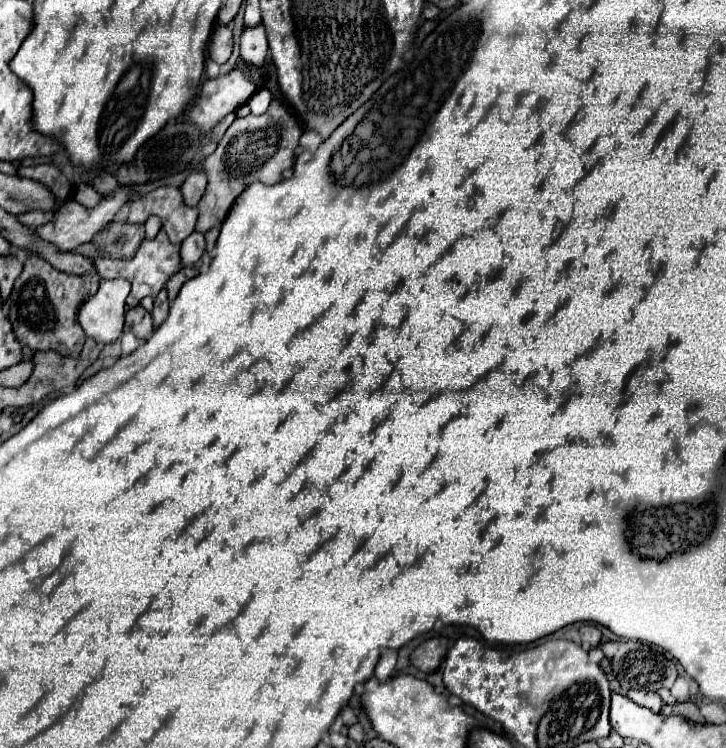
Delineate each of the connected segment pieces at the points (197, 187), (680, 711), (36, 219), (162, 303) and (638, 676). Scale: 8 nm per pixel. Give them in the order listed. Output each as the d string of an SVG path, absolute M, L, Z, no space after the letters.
M192 171L192 173L184 179L180 191L182 191L184 203L186 203L188 207L196 207L196 203L198 203L198 201L202 199L202 195L204 195L206 183L208 183L208 181L206 181L206 175L204 175L202 171Z
M674 703L674 705L664 705L662 711L660 711L664 717L670 717L670 715L682 715L690 721L696 721L696 723L706 723L706 719L702 717L702 713L698 711L698 707L694 703Z
M30 211L30 213L24 213L18 217L20 223L28 225L28 227L40 227L44 223L50 223L54 219L52 213L42 213L42 211Z
M162 289L154 299L154 309L152 309L154 327L160 327L160 323L164 323L166 317L168 317L168 295L166 289Z
M608 641L602 645L602 651L610 659L612 673L624 691L628 689L658 691L660 687L672 687L678 677L674 657L656 645L640 641Z

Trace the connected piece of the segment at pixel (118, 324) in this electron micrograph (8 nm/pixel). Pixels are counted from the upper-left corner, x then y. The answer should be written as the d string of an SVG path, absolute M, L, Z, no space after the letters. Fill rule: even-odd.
M126 279L102 281L96 295L80 307L78 321L84 333L102 345L116 341L124 327L128 293L130 283Z

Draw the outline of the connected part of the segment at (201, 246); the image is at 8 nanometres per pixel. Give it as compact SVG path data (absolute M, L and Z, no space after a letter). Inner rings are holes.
M194 231L190 237L186 237L186 239L182 241L182 251L180 251L180 255L182 255L182 265L184 265L184 267L186 267L186 265L194 265L194 263L202 257L204 249L206 249L204 235L198 233L198 231Z

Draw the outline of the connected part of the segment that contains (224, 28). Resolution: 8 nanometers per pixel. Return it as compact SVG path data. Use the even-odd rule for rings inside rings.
M218 23L214 33L212 33L212 41L208 45L208 55L210 59L214 59L216 63L226 63L232 55L232 29L228 25Z

